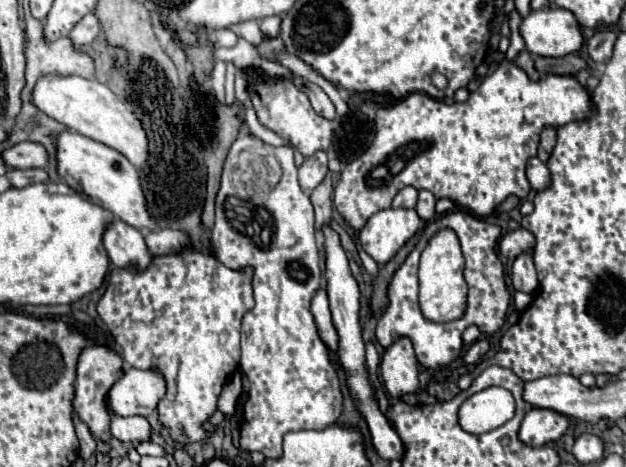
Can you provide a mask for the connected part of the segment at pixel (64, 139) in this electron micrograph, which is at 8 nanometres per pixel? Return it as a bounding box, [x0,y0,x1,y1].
[56,132,158,230]

